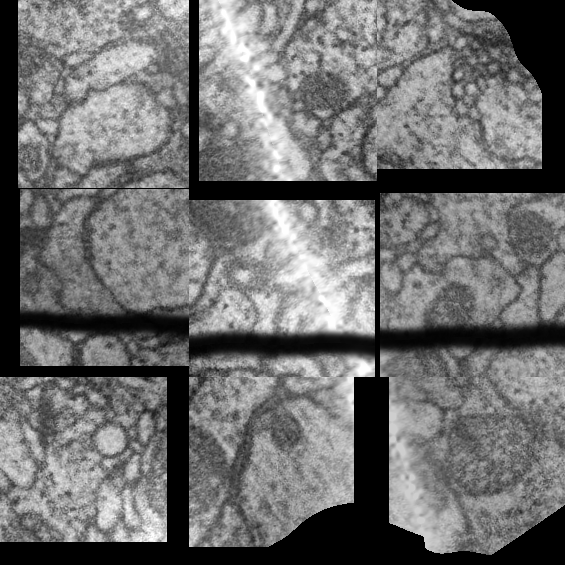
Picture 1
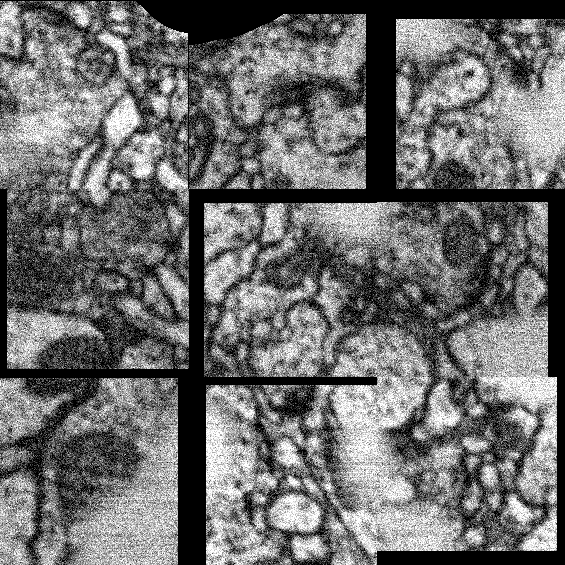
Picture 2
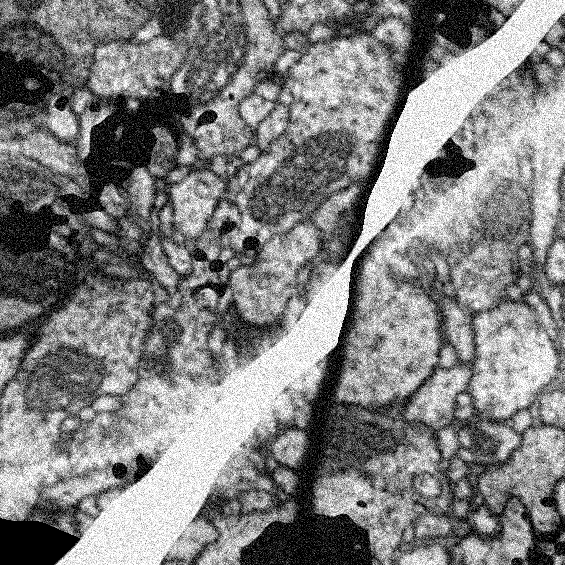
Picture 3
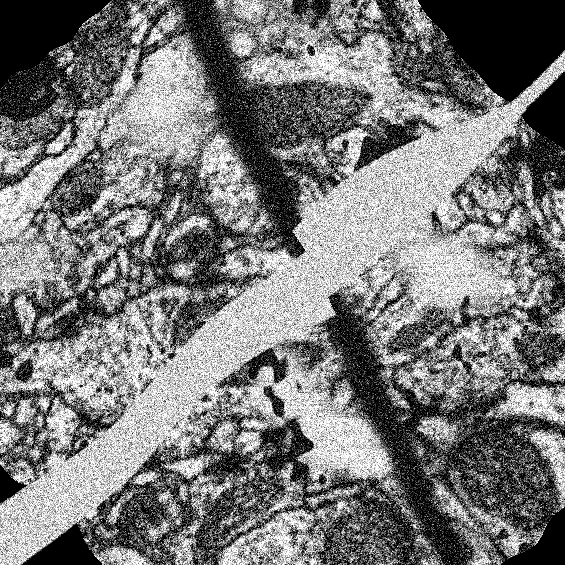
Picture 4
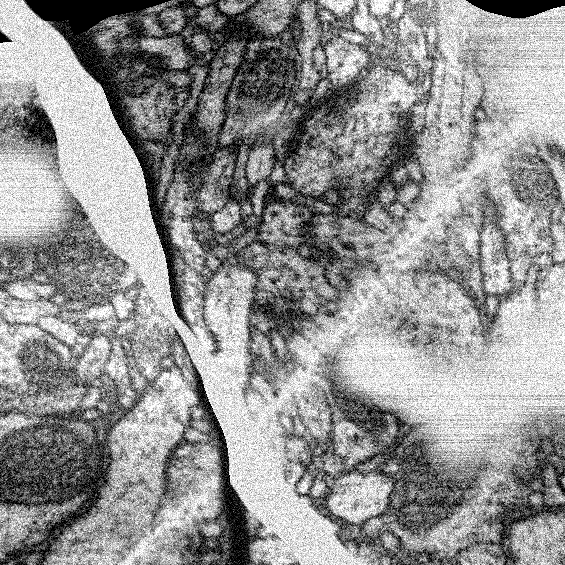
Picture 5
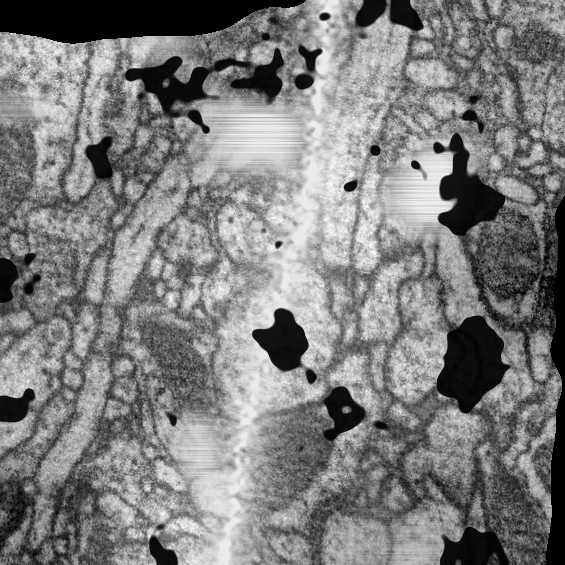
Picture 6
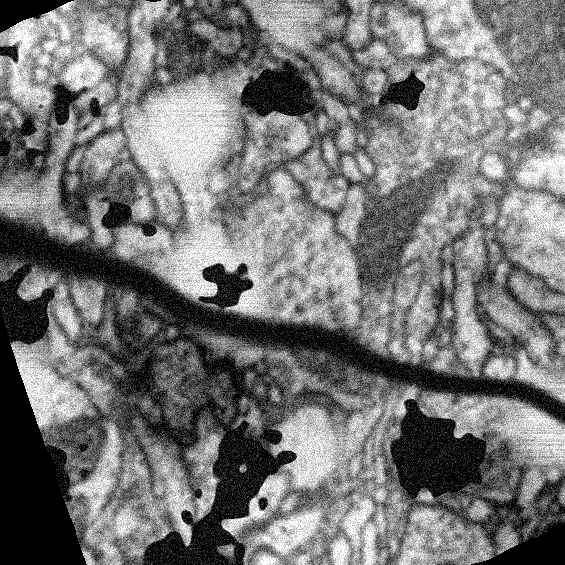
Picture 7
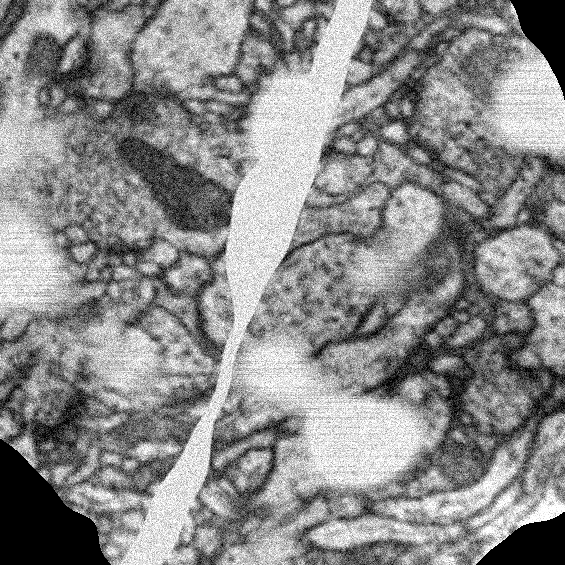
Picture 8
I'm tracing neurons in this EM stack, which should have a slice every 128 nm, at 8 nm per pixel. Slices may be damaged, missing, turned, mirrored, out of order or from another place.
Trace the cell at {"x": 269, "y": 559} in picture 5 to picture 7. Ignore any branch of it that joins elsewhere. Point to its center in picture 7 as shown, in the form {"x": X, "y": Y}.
{"x": 499, "y": 370}

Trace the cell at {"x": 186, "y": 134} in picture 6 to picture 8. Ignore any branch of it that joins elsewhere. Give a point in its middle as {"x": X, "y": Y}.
{"x": 16, "y": 324}

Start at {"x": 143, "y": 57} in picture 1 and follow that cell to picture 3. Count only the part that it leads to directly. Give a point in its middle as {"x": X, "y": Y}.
{"x": 562, "y": 269}

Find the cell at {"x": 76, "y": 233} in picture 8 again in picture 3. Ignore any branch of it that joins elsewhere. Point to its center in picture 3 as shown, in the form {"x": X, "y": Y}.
{"x": 254, "y": 110}

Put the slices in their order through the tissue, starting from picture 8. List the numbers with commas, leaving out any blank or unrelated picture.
8, 7, 6, 5, 4, 3, 2, 1

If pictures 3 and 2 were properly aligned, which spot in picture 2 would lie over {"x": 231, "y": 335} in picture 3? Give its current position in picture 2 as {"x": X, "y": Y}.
{"x": 272, "y": 400}

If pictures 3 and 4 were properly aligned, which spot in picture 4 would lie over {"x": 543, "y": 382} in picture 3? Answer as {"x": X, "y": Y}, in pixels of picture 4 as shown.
{"x": 169, "y": 44}

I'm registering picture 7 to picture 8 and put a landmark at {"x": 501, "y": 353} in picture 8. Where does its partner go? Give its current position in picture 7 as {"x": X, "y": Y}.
{"x": 224, "y": 388}

